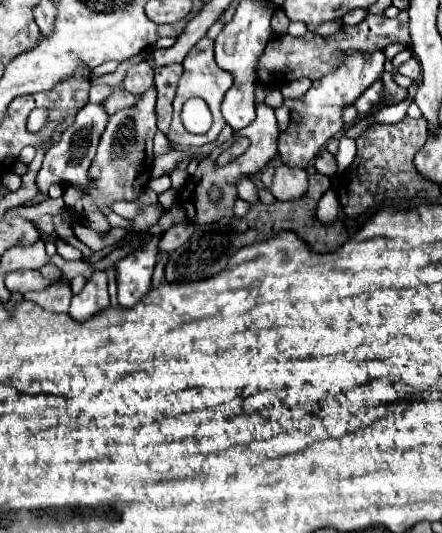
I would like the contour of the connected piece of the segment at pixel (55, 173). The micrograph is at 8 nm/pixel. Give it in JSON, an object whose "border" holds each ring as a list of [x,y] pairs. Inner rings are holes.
{"border":[[[92,105],[92,107],[84,107],[78,111],[76,115],[76,121],[74,125],[64,131],[60,135],[60,141],[58,145],[54,145],[46,157],[44,157],[44,163],[40,167],[40,177],[36,175],[36,185],[40,189],[42,195],[48,197],[48,189],[50,185],[54,183],[68,183],[68,185],[74,185],[78,189],[86,189],[88,185],[88,167],[90,167],[90,161],[94,159],[94,153],[96,153],[96,147],[98,147],[98,141],[100,141],[100,135],[104,133],[104,127],[108,123],[108,113],[104,109],[104,105]]]}

